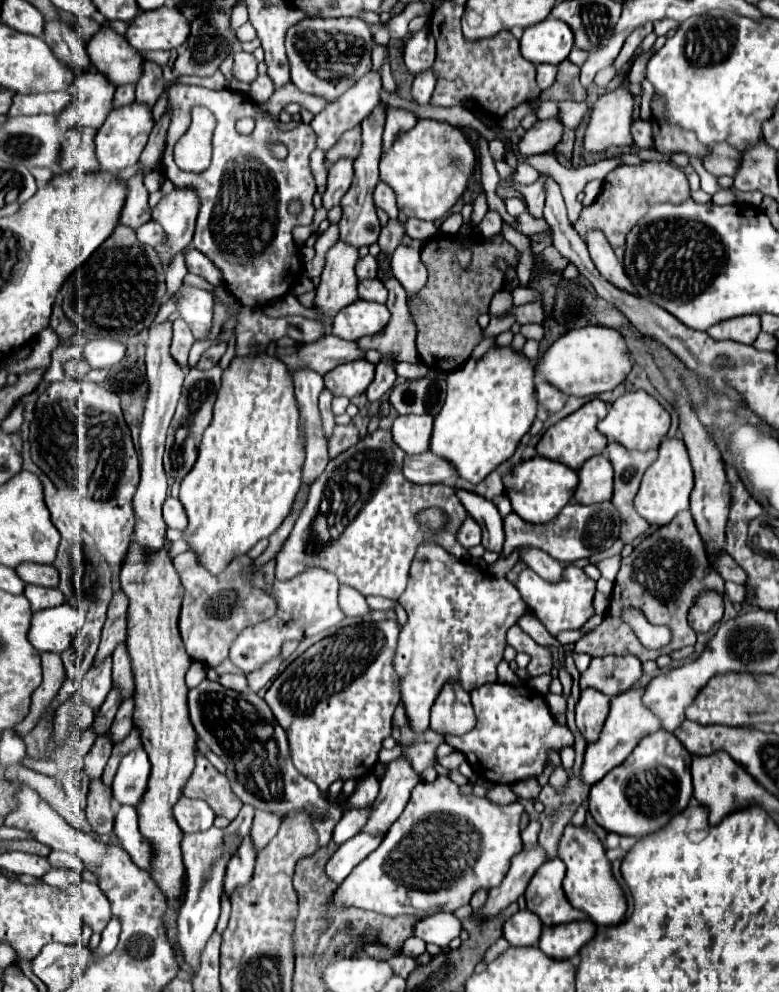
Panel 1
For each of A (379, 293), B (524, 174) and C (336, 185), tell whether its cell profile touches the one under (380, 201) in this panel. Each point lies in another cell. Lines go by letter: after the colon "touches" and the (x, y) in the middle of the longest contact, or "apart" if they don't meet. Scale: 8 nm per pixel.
A: apart
B: apart
C: apart

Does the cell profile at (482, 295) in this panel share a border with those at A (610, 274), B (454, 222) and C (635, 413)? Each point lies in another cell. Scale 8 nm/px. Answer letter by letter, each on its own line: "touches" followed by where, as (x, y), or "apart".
A: apart
B: touches (446, 233)
C: apart

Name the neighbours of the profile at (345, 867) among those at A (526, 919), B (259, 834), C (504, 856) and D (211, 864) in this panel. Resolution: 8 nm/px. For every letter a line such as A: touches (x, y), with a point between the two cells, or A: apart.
A: apart
B: apart
C: touches (361, 861)
D: apart

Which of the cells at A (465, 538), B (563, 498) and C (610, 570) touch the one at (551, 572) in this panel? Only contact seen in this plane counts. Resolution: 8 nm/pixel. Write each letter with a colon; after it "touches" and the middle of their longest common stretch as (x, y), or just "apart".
A: apart
B: apart
C: apart

